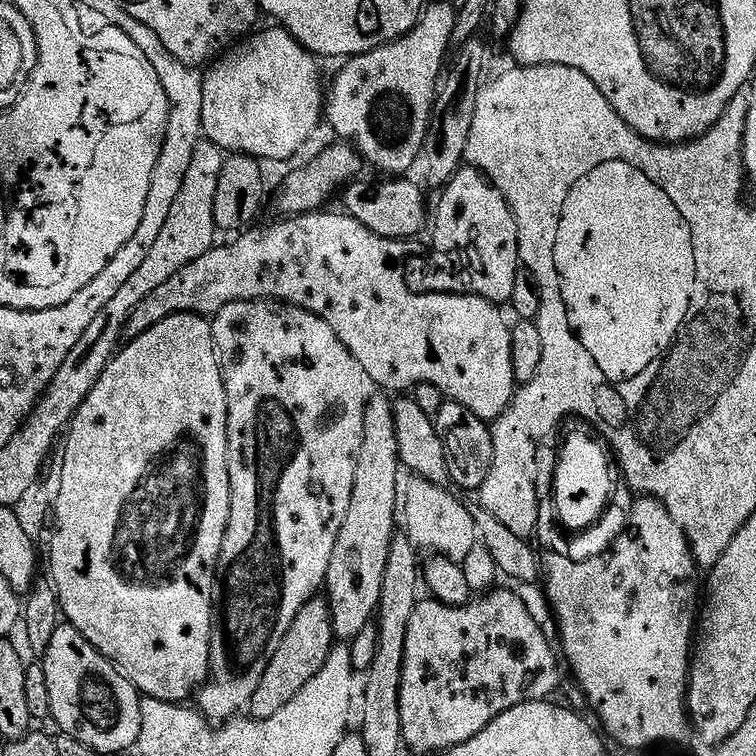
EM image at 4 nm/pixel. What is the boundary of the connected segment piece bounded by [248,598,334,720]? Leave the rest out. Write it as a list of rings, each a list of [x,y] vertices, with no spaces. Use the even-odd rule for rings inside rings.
[[[313,598],[298,610],[298,618],[290,622],[290,630],[286,630],[286,638],[274,650],[270,665],[259,682],[258,690],[248,707],[249,715],[256,720],[265,720],[273,714],[278,714],[283,706],[322,668],[330,650],[334,646],[332,630],[332,615],[328,609],[327,599]]]

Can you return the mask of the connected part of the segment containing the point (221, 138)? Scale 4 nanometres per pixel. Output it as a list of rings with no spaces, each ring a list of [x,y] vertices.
[[[279,26],[271,27],[272,28],[266,29],[265,32],[257,31],[255,34],[249,35],[243,42],[228,48],[227,51],[207,69],[209,72],[205,71],[203,73],[204,81],[202,82],[202,126],[204,127],[204,136],[206,139],[214,142],[219,148],[224,149],[225,153],[255,156],[256,159],[261,162],[290,159],[291,156],[303,146],[304,140],[311,138],[312,131],[314,131],[319,124],[322,124],[322,117],[326,112],[326,84],[325,81],[320,81],[320,68],[316,65],[319,64],[317,57],[307,52],[285,28]]]

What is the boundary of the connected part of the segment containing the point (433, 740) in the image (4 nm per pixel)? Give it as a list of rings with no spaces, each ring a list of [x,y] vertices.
[[[499,588],[477,595],[467,604],[458,606],[443,604],[435,598],[424,598],[426,600],[421,599],[417,603],[416,609],[410,614],[410,622],[406,630],[404,661],[402,662],[402,680],[400,682],[400,717],[402,718],[404,744],[407,747],[412,747],[414,751],[443,753],[446,748],[453,748],[470,738],[474,738],[474,734],[478,734],[491,720],[498,718],[498,714],[502,714],[506,710],[524,704],[527,700],[547,701],[551,697],[548,695],[559,686],[560,668],[556,665],[558,652],[554,644],[554,649],[552,649],[547,634],[540,629],[539,622],[532,617],[531,610],[524,605],[523,598],[515,596],[512,592],[507,592],[504,588]]]

